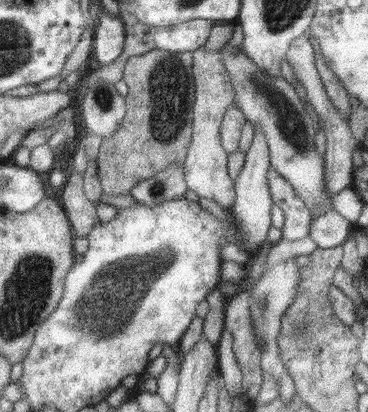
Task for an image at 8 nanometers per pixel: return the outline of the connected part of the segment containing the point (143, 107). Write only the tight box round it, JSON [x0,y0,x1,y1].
[97,49,196,197]

